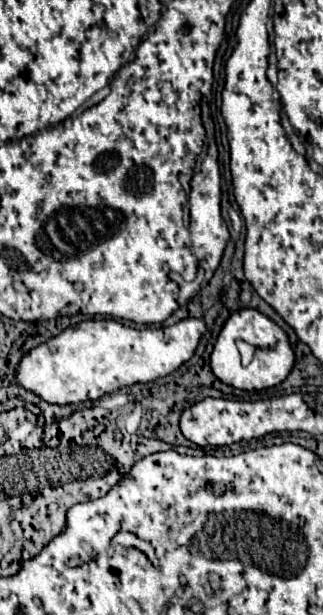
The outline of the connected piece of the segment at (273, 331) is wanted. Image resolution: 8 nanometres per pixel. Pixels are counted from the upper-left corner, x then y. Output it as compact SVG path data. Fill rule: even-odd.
M240 309L236 313L232 313L228 317L228 321L224 323L214 351L210 355L210 367L212 373L226 385L232 385L236 389L244 389L244 391L254 391L254 389L268 389L274 387L278 383L282 383L290 369L294 365L294 353L290 349L288 343L288 335L266 315L258 313L256 309ZM236 339L244 339L250 341L258 351L254 353L254 359L250 361L248 367L240 365L240 357L238 357L238 349L236 349Z

